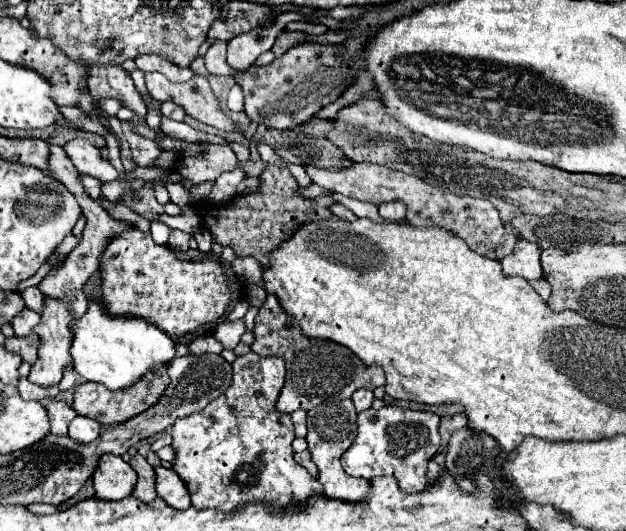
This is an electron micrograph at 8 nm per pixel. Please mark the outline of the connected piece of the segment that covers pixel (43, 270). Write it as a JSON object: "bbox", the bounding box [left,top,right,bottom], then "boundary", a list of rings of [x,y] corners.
{"bbox":[18,262,51,292],"boundary":[[[45,262],[42,267],[36,272],[35,275],[30,277],[27,280],[24,280],[18,284],[18,292],[24,291],[24,289],[31,287],[31,286],[37,286],[39,282],[48,274],[48,272],[51,270],[51,265],[48,262]]]}

